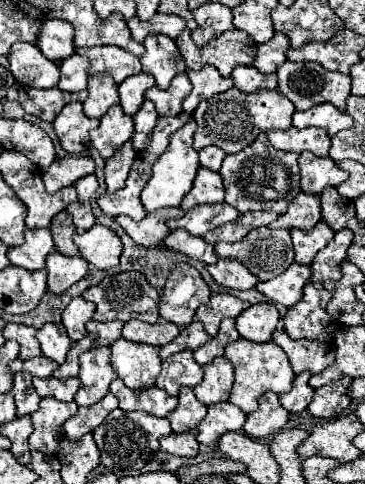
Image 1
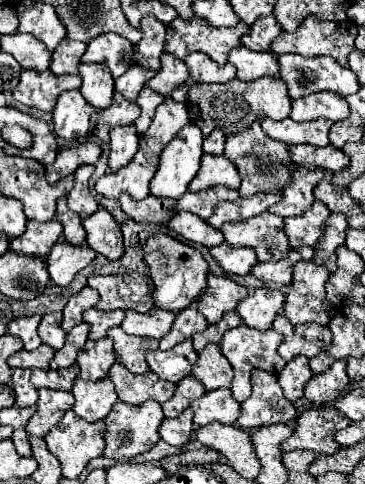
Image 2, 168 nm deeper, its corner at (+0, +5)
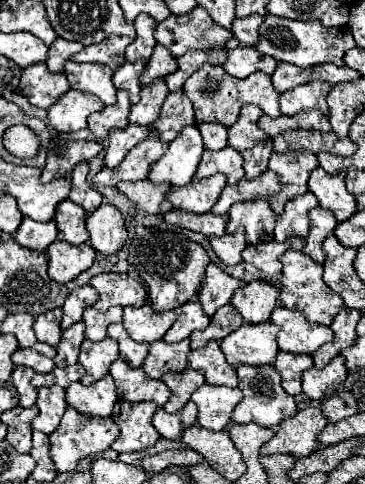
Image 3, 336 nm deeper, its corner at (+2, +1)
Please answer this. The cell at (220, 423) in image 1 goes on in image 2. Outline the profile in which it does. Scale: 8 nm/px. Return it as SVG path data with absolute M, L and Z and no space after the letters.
M214 389L206 391L200 399L192 403L194 409L194 425L204 427L214 421L232 425L238 419L240 403L232 397L230 389Z

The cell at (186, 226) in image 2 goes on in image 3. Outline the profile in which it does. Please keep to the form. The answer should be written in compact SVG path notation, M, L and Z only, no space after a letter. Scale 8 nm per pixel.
M172 209L168 213L164 213L164 219L172 225L178 227L186 227L198 233L204 233L208 237L220 237L226 233L226 223L228 223L228 213L226 215L214 215L214 213L188 213L188 211L178 211Z

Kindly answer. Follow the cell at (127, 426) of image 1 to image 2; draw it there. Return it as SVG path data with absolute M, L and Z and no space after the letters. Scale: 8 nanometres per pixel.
M122 401L114 403L114 409L104 417L106 423L106 433L104 433L104 441L106 441L106 449L104 455L116 461L128 461L148 449L152 449L158 441L158 427L162 423L164 415L162 415L162 407L156 401L146 401L142 405L128 405Z

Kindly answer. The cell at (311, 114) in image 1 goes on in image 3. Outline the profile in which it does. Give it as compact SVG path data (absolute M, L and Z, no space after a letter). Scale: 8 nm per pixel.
M310 81L308 85L298 85L296 89L290 89L288 93L280 95L280 109L284 115L296 115L298 111L316 107L324 115L328 115L326 95L330 93L330 87L332 85L322 81Z

